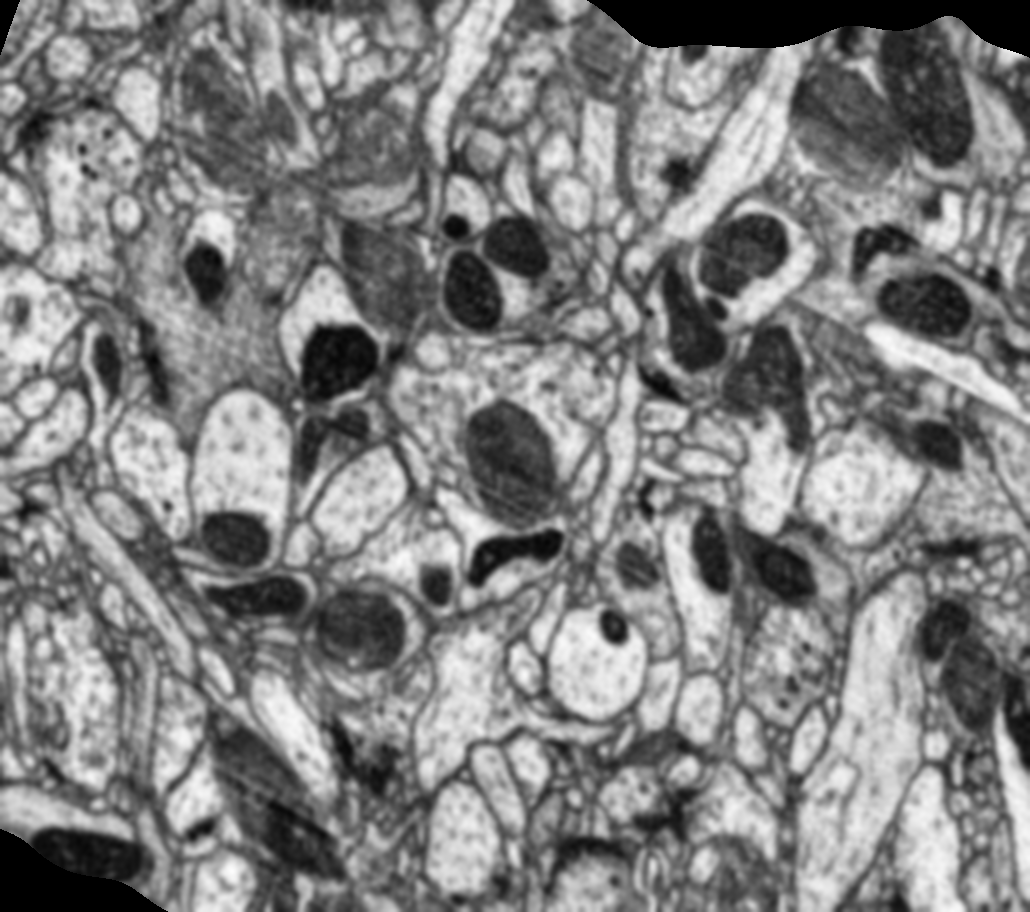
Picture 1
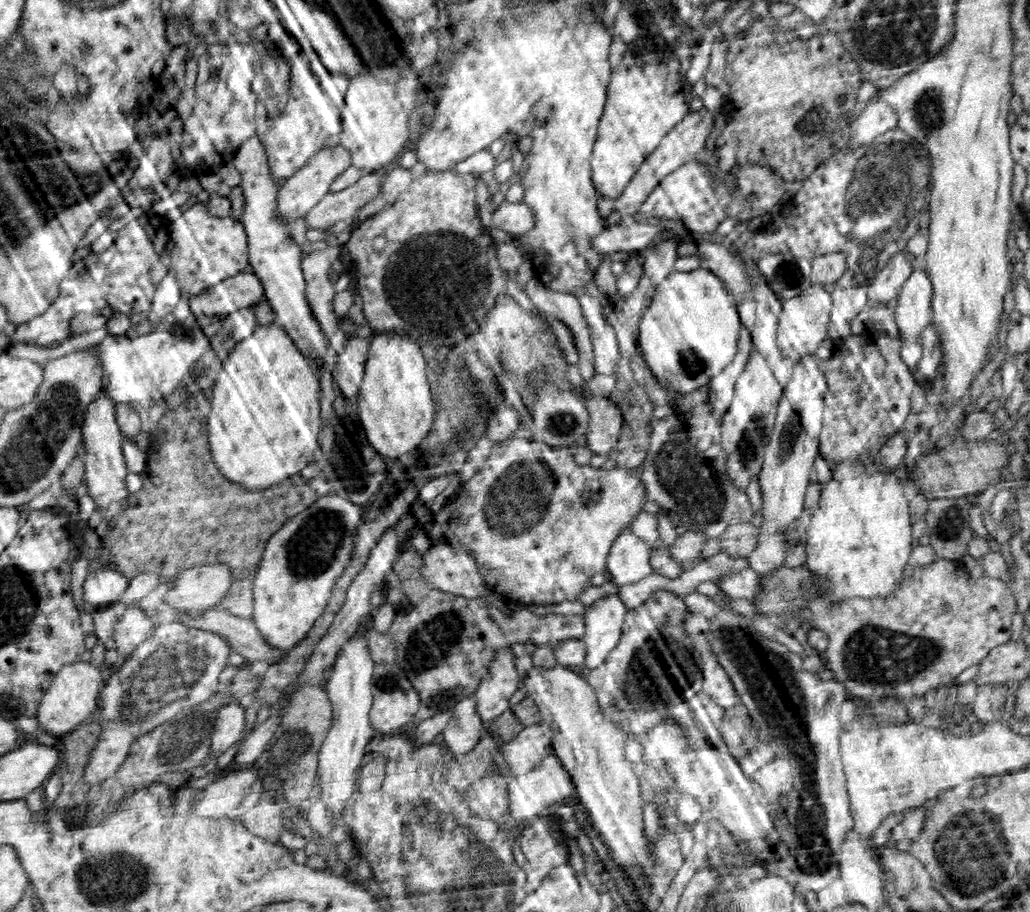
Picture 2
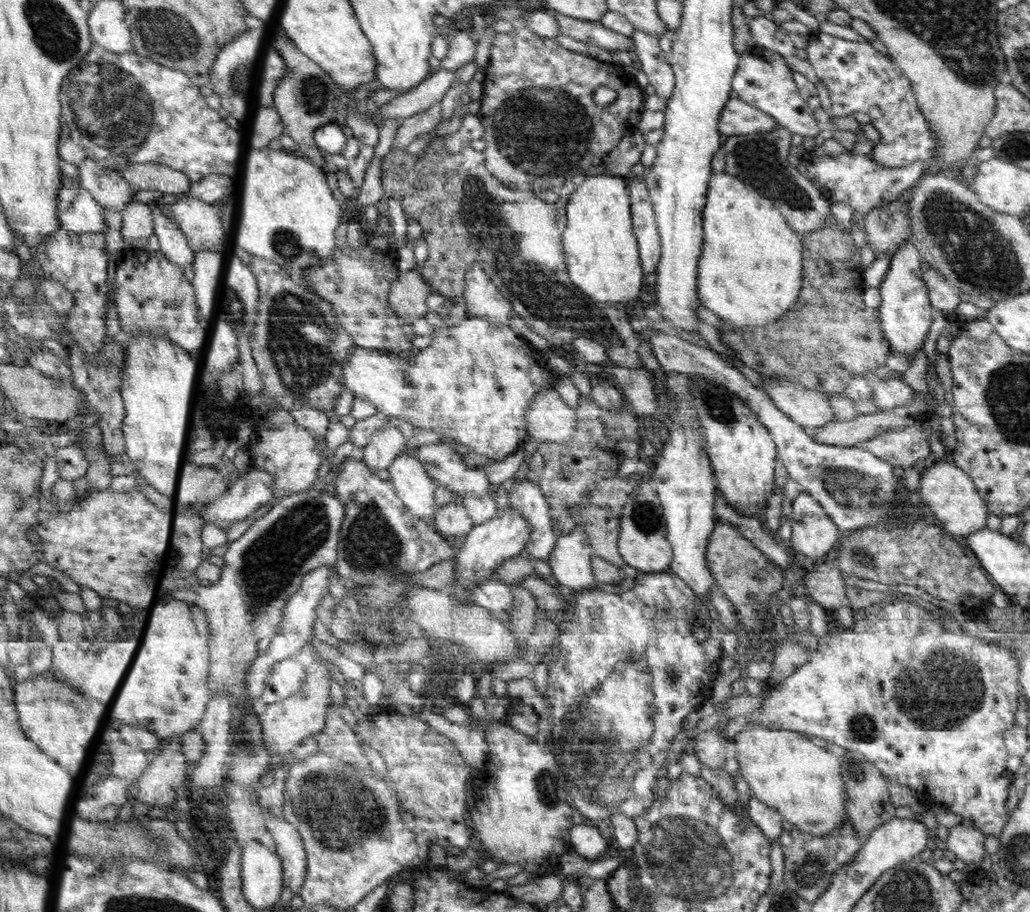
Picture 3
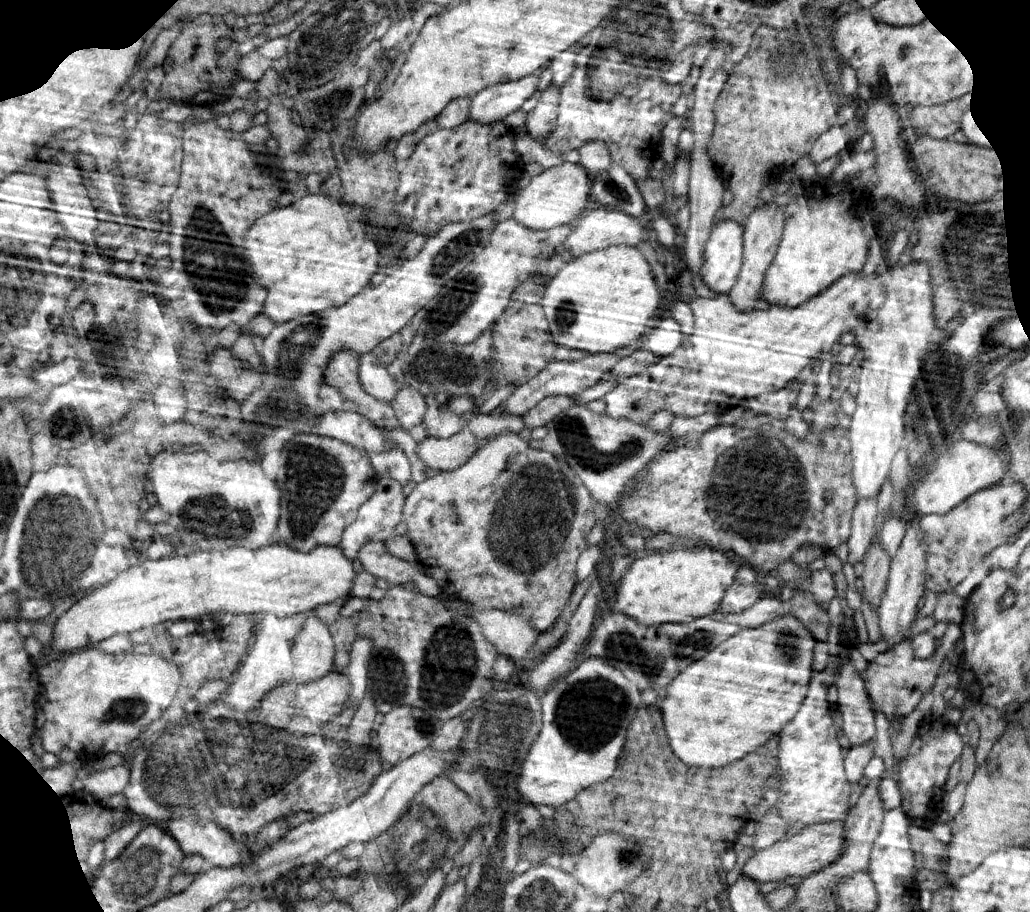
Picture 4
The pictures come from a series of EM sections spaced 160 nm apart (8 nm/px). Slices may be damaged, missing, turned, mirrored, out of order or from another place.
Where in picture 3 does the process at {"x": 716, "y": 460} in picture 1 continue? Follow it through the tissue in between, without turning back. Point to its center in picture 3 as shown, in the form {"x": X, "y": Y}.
{"x": 250, "y": 493}

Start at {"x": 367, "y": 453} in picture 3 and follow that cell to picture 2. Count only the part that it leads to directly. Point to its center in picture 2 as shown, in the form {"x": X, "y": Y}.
{"x": 627, "y": 557}

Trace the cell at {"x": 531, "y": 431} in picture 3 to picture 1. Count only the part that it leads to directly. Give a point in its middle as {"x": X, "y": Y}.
{"x": 433, "y": 351}

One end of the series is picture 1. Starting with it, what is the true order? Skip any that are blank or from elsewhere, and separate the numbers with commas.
1, 4, 2, 3

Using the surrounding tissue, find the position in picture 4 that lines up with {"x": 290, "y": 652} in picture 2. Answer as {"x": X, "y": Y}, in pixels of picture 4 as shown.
{"x": 502, "y": 795}

